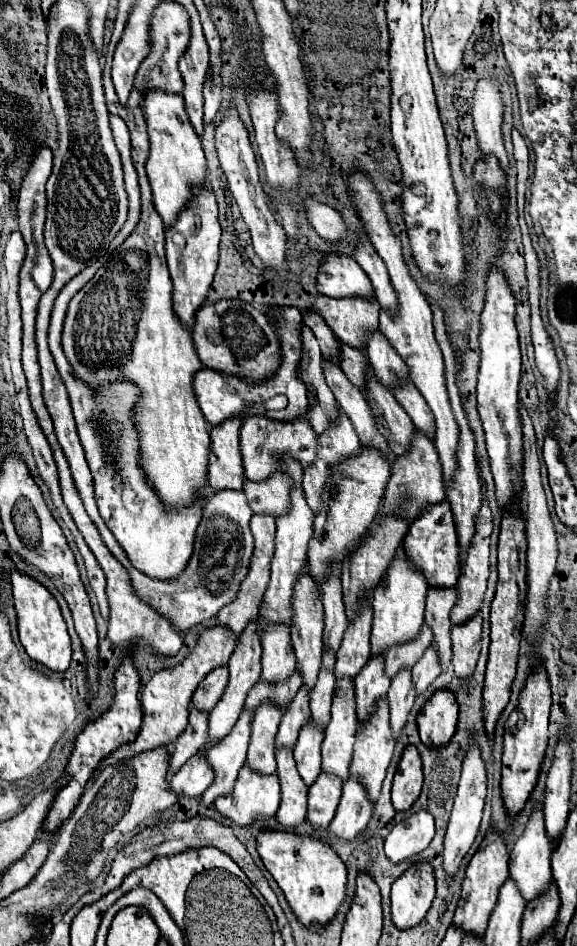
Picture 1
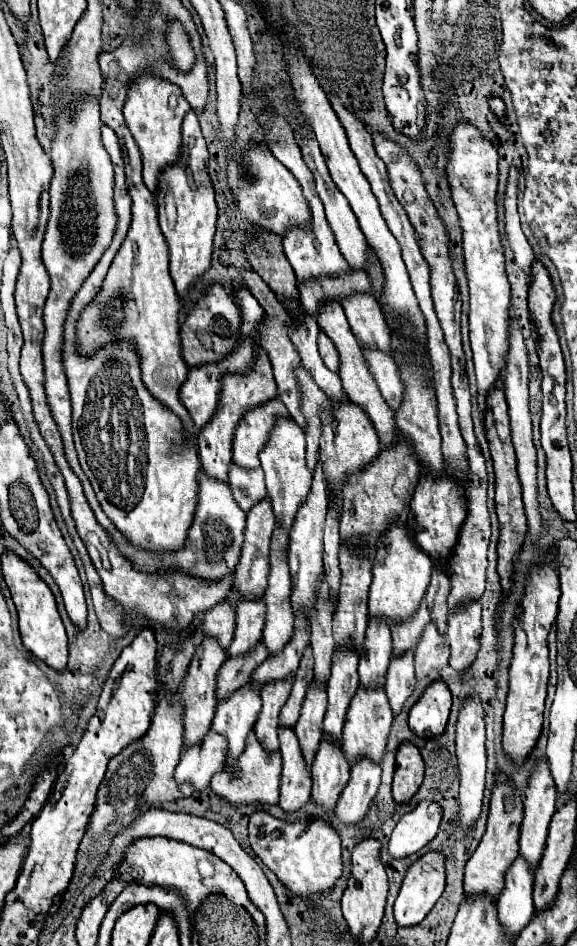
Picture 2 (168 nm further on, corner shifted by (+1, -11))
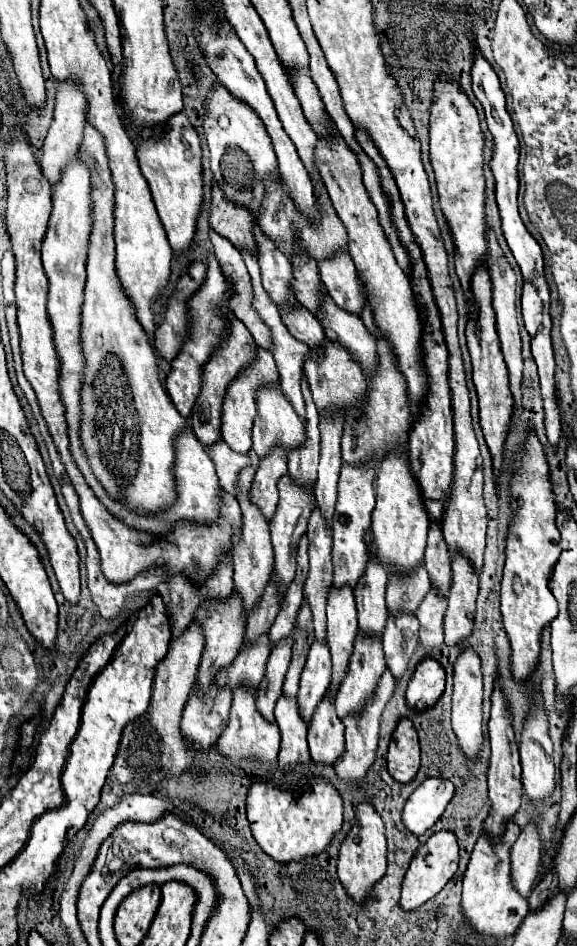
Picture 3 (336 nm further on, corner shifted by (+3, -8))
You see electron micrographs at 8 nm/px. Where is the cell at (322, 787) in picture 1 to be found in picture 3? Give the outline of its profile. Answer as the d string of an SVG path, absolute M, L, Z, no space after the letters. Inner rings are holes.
M325 693L319 707L315 709L309 725L309 749L311 757L321 763L333 765L335 759L345 749L345 737L343 737L343 723L335 713L335 703L331 701L331 693Z

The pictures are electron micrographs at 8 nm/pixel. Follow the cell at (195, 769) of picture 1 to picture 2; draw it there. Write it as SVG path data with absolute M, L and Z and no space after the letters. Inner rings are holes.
M205 736L201 748L191 748L181 754L181 762L175 768L177 784L191 784L195 792L209 788L209 782L215 774L223 770L225 764L225 740L221 736Z

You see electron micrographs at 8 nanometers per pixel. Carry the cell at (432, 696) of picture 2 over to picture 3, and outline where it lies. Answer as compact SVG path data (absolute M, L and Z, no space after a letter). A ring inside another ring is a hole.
M433 657L421 659L407 687L407 705L411 709L427 709L443 695L445 669Z

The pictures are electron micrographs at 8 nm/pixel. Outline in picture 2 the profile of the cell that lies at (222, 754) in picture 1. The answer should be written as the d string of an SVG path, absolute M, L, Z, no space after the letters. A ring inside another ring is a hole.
M251 684L239 688L229 700L225 700L225 704L217 704L211 730L227 738L227 766L233 766L243 754L247 736L257 722L259 710L261 698L257 688Z

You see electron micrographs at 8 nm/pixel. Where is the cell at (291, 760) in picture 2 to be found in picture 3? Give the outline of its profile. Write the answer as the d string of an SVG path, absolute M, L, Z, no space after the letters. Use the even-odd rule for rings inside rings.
M281 695L275 705L275 721L281 729L279 767L289 769L293 765L306 766L310 761L308 727L299 713L297 699Z

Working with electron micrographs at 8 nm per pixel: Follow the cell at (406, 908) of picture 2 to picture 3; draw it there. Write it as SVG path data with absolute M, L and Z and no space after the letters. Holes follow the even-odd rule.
M437 831L433 833L423 847L417 849L411 867L403 879L403 891L401 891L401 907L405 911L413 911L417 907L421 907L425 901L429 901L431 897L435 897L445 885L447 881L457 873L457 865L459 865L459 845L457 845L457 837L451 831Z

